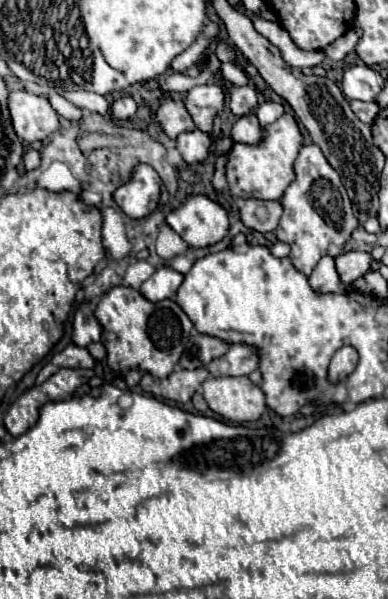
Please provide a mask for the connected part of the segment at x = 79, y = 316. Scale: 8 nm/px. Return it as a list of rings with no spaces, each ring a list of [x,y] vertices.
[[[82,302],[74,314],[74,334],[72,342],[78,346],[88,346],[92,342],[100,342],[102,336],[102,326],[94,316],[94,310],[90,302]]]

